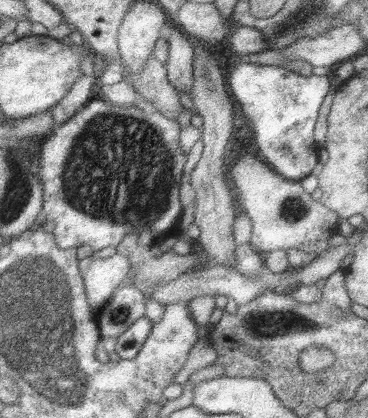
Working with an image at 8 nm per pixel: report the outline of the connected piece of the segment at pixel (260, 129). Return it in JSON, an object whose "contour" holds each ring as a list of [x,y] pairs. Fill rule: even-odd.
{"contour":[[[241,60],[227,70],[231,96],[241,104],[245,118],[255,132],[257,156],[279,176],[301,182],[311,176],[313,166],[319,162],[319,144],[313,138],[319,108],[329,94],[327,76],[299,76],[287,68],[259,64],[255,60]],[[281,146],[287,146],[287,152]]]}

